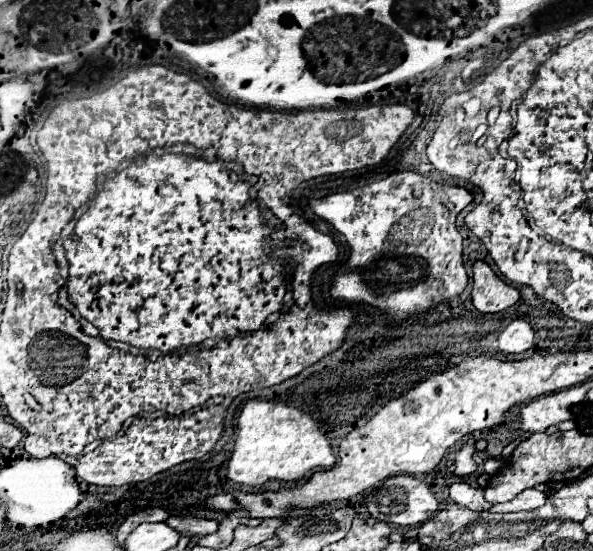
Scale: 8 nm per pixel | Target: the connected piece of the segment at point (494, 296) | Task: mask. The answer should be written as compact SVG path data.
M484 260L474 262L472 284L472 304L480 312L502 312L520 298L518 288L498 278Z

